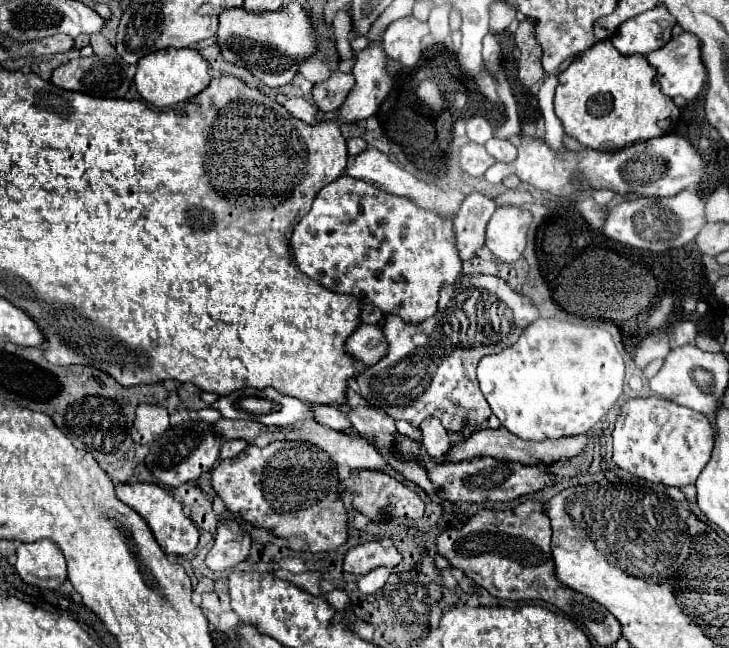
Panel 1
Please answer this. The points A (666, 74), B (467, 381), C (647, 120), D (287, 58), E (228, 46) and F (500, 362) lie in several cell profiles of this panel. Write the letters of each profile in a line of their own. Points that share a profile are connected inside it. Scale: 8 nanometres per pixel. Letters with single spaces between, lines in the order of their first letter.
A
B
C
D E
F

